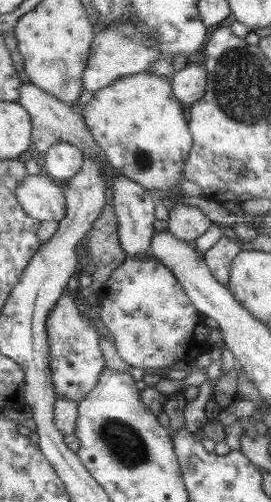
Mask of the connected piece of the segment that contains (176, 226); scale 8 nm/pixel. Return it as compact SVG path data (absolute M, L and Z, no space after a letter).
M174 204L168 210L167 231L176 236L178 240L183 240L184 243L194 243L212 225L211 219L208 219L199 207L190 204Z

